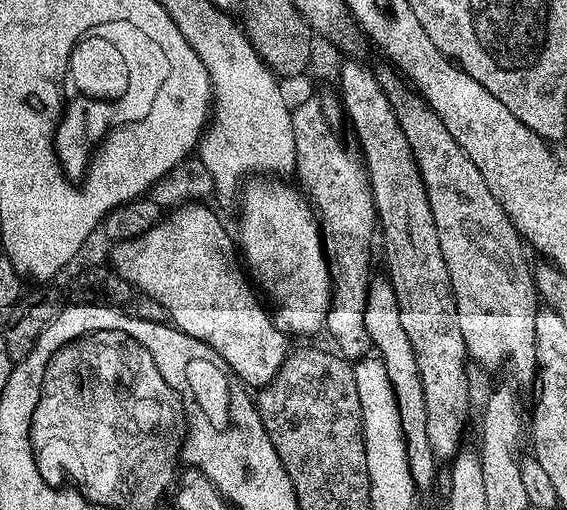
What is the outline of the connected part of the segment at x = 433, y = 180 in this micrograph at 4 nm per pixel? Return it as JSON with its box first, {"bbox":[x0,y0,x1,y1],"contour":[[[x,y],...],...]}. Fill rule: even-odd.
{"bbox":[378,67,541,372],"contour":[[[386,67],[378,69],[379,85],[385,98],[389,98],[389,106],[393,106],[393,114],[397,114],[401,130],[405,130],[409,150],[413,150],[429,194],[429,210],[433,210],[437,242],[441,242],[441,254],[449,270],[467,355],[491,372],[498,368],[511,372],[515,368],[515,348],[534,349],[535,319],[541,311],[522,236],[489,190],[480,170],[445,130],[445,122],[437,118],[418,92],[408,87],[394,67]]]}

